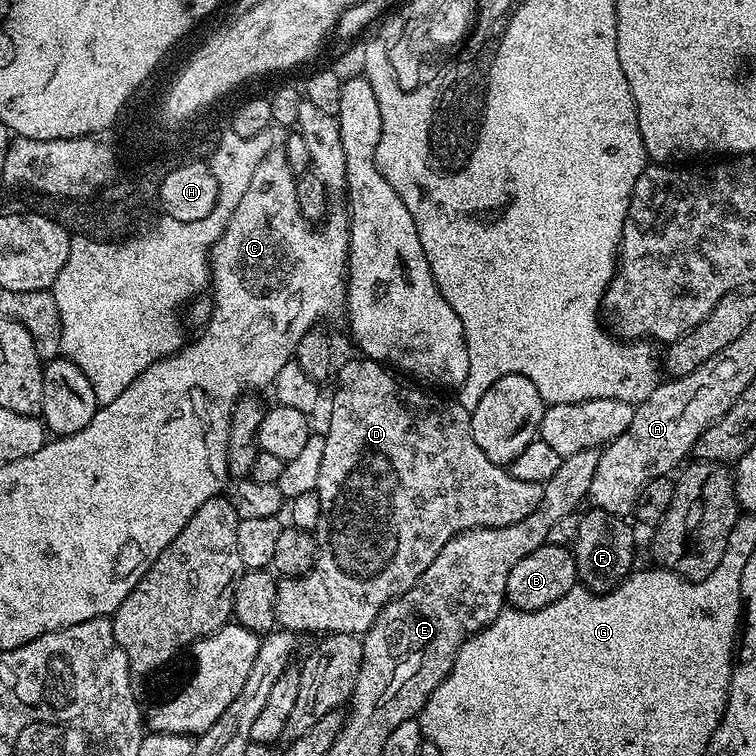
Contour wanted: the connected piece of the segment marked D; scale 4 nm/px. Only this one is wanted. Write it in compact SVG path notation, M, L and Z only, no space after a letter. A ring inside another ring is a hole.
M359 359L348 360L341 368L339 365L334 376L336 393L332 396L332 413L328 416L328 433L322 436L324 446L322 466L318 470L318 482L314 489L320 499L320 517L318 526L314 529L316 564L304 576L284 578L276 585L276 623L281 629L293 634L345 632L354 636L368 632L380 611L389 602L397 600L403 592L409 592L420 581L422 574L430 566L430 562L434 562L434 558L438 558L442 546L446 546L446 542L450 542L450 538L471 528L497 528L498 526L510 526L514 522L522 522L522 518L534 514L534 510L538 510L538 502L542 502L543 484L522 482L522 478L514 478L507 467L490 462L490 458L486 458L486 454L482 454L478 442L474 442L472 414L464 409L459 399L443 400L440 397L443 395L433 394L431 391L421 390L416 386L407 388L406 385L399 384L395 380L397 377L385 365L379 364L376 360Z

